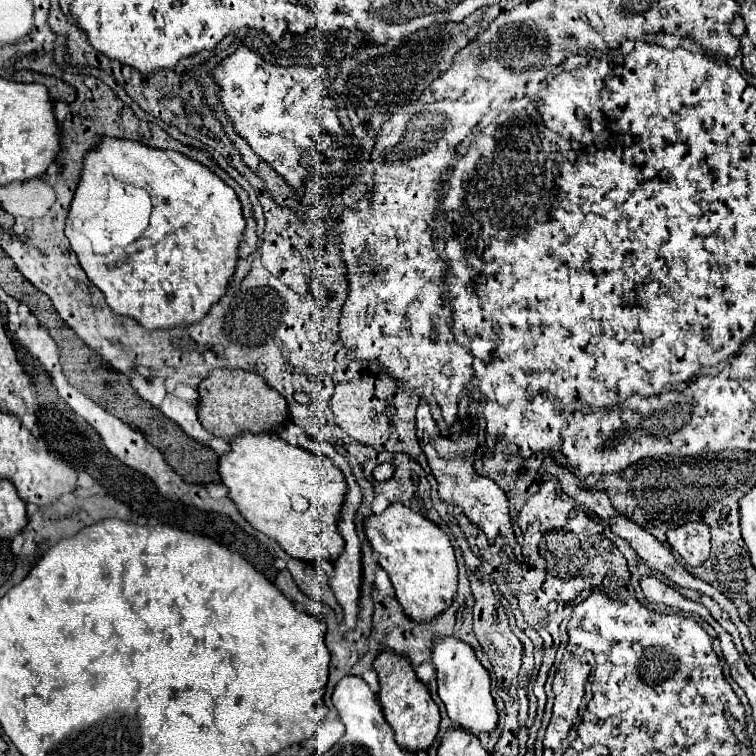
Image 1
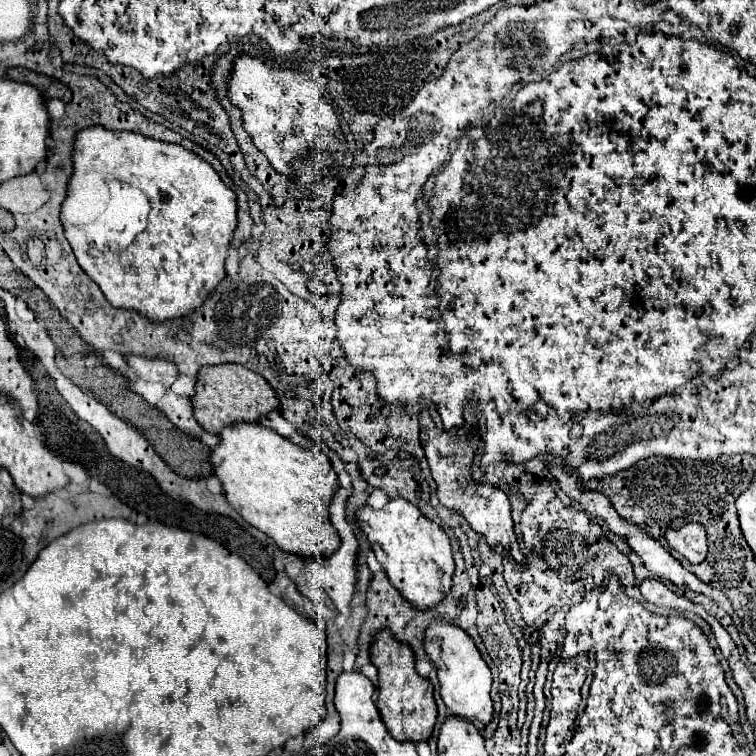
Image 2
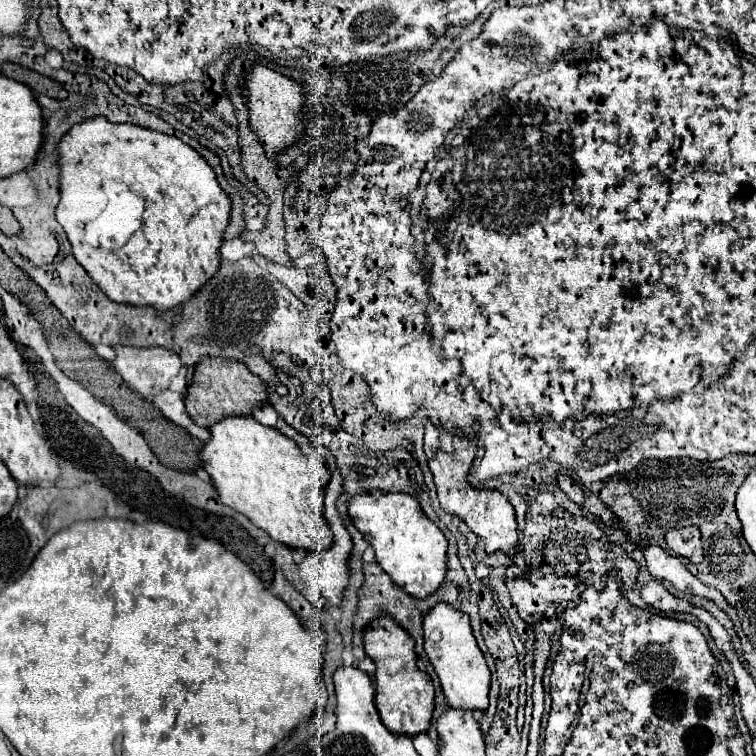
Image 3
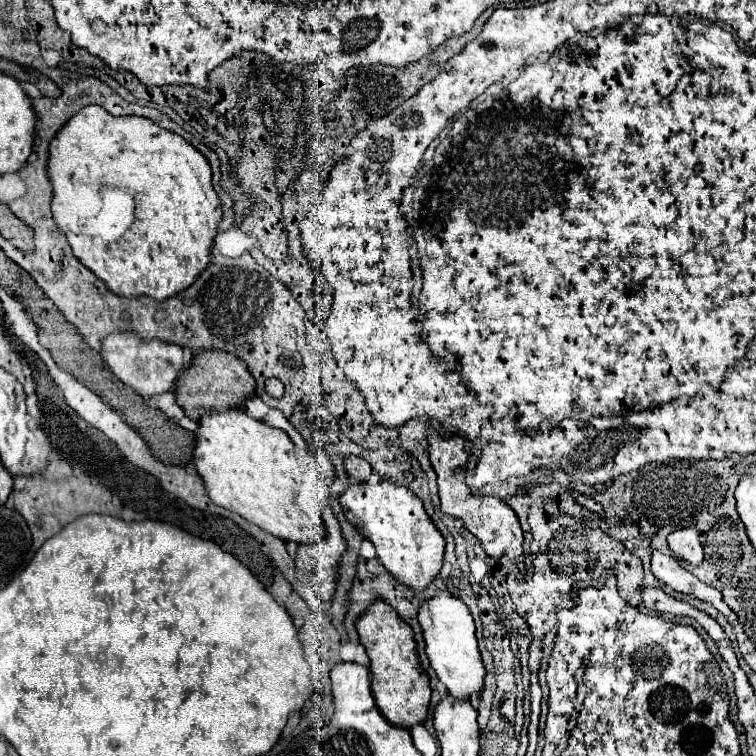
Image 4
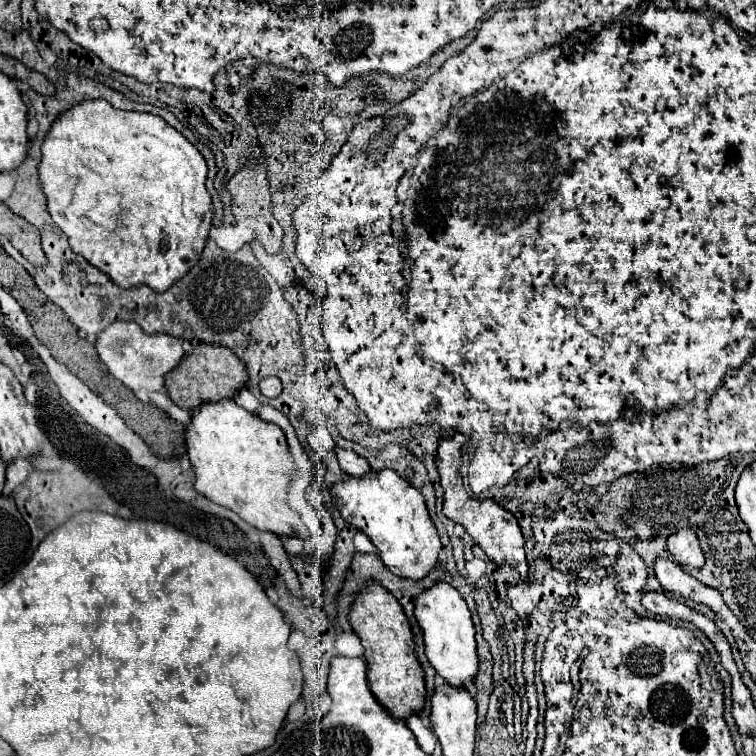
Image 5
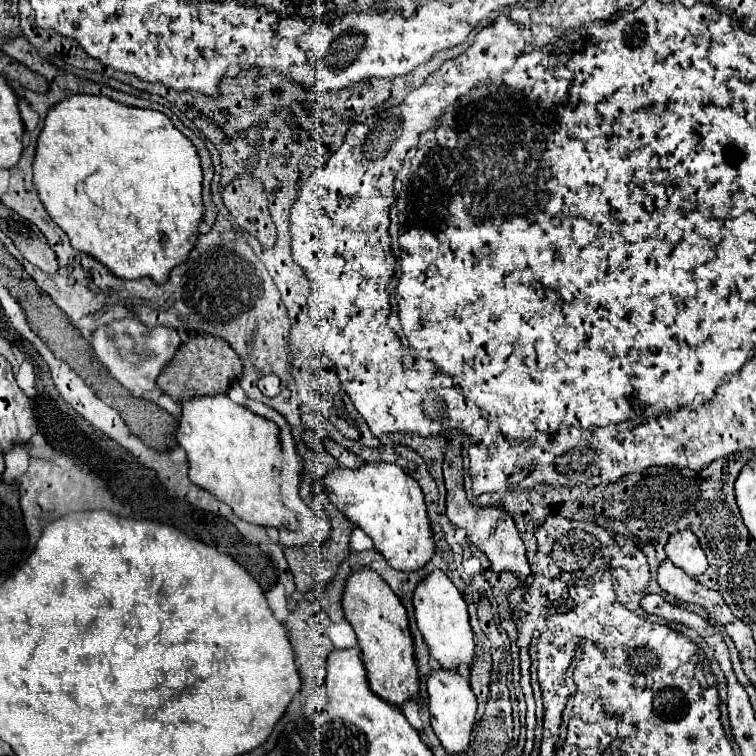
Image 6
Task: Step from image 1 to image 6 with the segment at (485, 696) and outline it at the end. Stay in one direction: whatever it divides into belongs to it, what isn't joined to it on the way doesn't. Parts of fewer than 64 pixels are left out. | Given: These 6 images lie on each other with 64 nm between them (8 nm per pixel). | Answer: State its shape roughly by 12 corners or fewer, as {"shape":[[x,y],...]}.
{"shape":[[442,570],[414,592],[418,630],[444,670],[470,670],[466,602]]}

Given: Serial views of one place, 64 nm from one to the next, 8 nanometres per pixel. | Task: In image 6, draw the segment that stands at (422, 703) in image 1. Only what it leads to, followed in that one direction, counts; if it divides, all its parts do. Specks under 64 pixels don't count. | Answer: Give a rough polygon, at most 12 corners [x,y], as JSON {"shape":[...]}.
{"shape":[[368,568],[342,606],[370,690],[398,708],[420,680],[406,608]]}

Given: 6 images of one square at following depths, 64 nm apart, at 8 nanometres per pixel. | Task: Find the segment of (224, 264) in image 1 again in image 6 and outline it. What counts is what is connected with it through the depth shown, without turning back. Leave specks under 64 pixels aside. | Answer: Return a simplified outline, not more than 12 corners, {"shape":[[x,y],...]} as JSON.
{"shape":[[52,106],[34,186],[72,248],[168,282],[204,220],[156,110]]}

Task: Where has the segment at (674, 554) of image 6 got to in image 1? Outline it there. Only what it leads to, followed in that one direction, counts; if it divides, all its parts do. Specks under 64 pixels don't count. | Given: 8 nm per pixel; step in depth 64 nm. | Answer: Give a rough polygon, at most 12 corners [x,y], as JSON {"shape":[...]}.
{"shape":[[686,522],[668,530],[668,544],[690,566],[710,554],[710,528]]}

